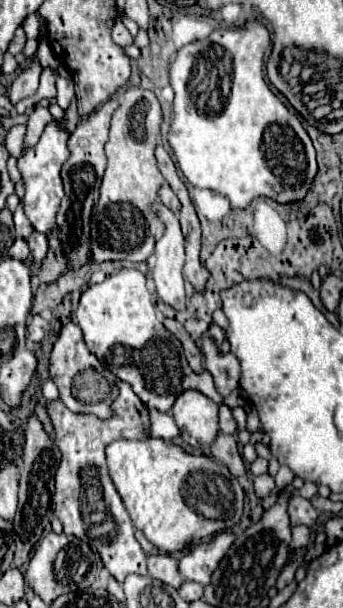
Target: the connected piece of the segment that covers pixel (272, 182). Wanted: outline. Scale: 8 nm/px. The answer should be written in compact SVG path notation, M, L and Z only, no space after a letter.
M246 21L240 27L216 29L208 37L192 41L192 43L180 47L178 53L176 53L176 59L170 65L170 85L174 89L174 117L172 117L172 125L170 125L170 133L168 133L168 143L172 147L172 151L174 151L174 155L176 155L178 167L182 169L184 177L194 187L206 187L206 189L212 189L216 193L226 195L230 199L232 209L248 207L250 201L254 197L258 197L258 195L272 197L278 203L298 201L298 199L302 199L306 195L306 191L308 191L308 187L310 187L310 183L312 183L312 179L316 175L316 153L314 153L314 147L312 147L312 141L310 141L306 129L302 127L300 119L294 113L290 113L290 109L286 109L286 105L270 91L270 87L264 81L262 69L264 69L264 51L266 51L268 39L270 39L270 35L268 35L266 27L260 21Z

